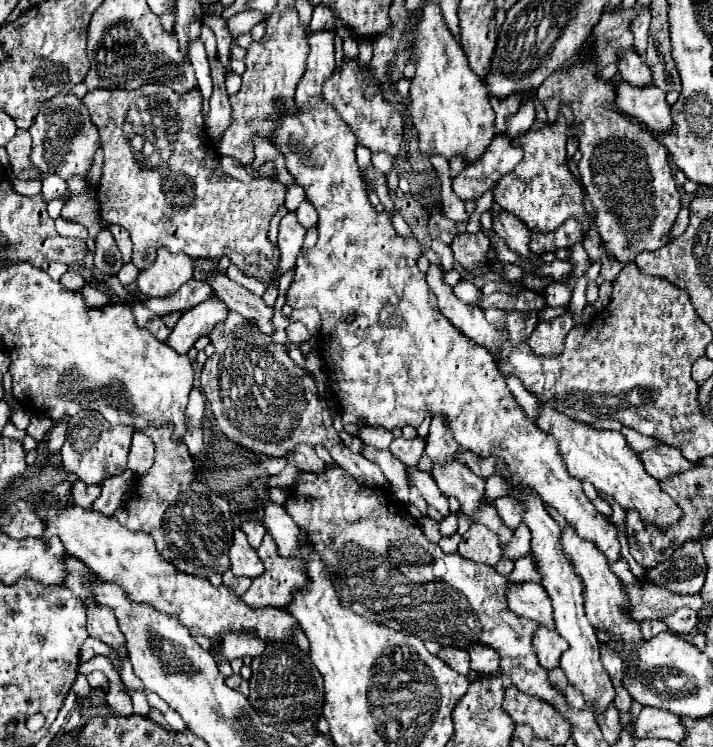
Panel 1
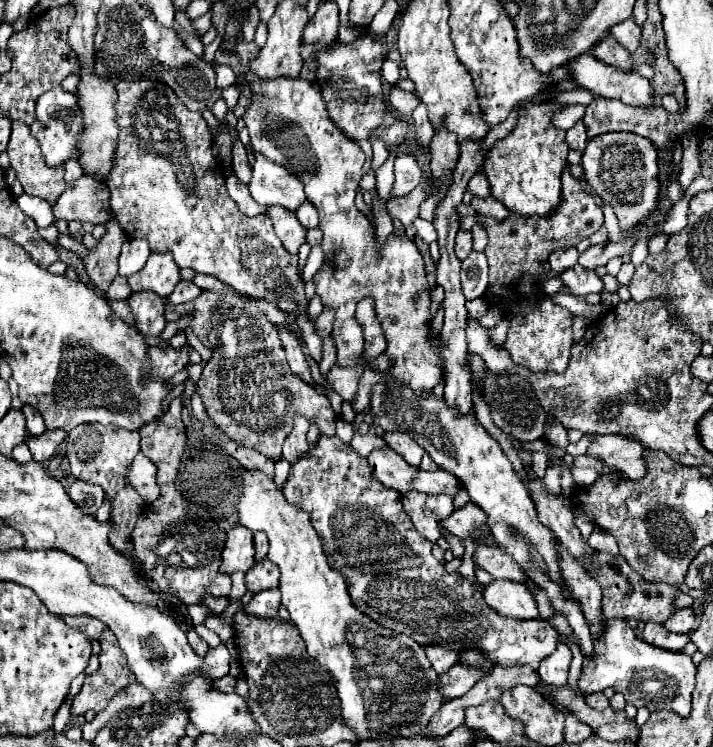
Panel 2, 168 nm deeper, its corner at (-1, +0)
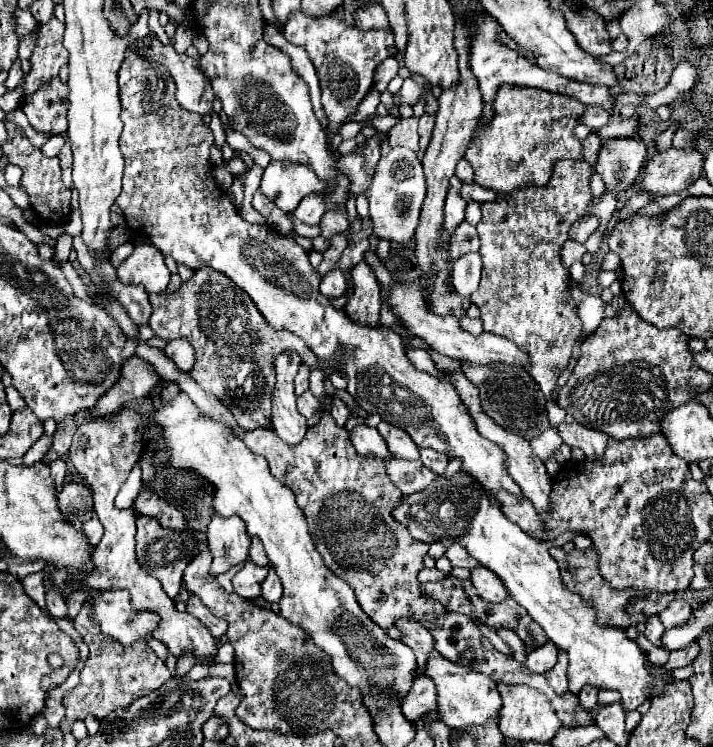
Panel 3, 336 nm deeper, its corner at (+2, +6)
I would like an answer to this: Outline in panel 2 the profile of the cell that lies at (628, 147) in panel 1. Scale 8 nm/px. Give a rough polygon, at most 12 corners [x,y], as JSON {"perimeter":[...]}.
{"perimeter":[[606,132],[584,178],[634,232],[658,208],[658,148]]}

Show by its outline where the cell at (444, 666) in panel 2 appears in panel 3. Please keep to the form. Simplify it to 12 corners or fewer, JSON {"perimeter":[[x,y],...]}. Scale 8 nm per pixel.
{"perimeter":[[395,620],[401,642],[423,670],[433,636],[415,620]]}

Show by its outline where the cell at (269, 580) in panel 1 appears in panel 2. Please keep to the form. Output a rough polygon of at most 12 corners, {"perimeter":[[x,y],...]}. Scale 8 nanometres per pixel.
{"perimeter":[[268,558],[246,574],[254,594],[278,588],[278,566]]}

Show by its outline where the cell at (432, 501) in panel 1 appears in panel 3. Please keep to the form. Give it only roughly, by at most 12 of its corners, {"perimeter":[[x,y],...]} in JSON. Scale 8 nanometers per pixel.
{"perimeter":[[365,424],[349,432],[349,440],[361,456],[391,460],[377,428]]}

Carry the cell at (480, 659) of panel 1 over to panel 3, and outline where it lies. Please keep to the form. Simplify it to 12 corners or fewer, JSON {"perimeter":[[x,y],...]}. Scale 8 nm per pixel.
{"perimeter":[[421,674],[401,700],[401,712],[415,724],[437,708],[433,682]]}

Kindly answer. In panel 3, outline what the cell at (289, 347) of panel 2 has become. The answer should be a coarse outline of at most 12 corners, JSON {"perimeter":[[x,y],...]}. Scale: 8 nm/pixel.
{"perimeter":[[301,364],[295,376],[295,394],[309,390],[309,366]]}

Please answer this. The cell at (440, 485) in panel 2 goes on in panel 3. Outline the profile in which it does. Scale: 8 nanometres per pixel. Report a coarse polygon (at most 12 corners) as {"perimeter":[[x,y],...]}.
{"perimeter":[[389,460],[389,480],[407,496],[435,480],[421,460]]}

